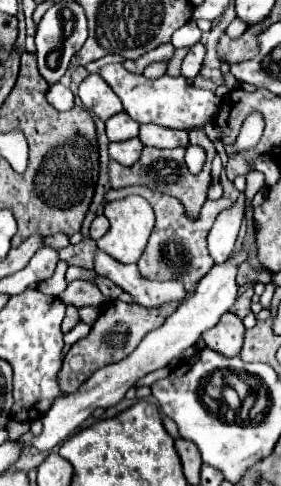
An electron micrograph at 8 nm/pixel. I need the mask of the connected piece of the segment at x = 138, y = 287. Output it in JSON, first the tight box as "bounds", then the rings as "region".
{"bounds":[96,251,186,307],"region":[[[96,251],[96,273],[102,277],[108,277],[112,283],[116,283],[122,291],[126,291],[134,303],[142,307],[162,307],[164,303],[180,303],[186,293],[180,281],[150,281],[144,279],[138,271],[138,267],[132,265],[122,265],[108,257],[102,251]]]}

